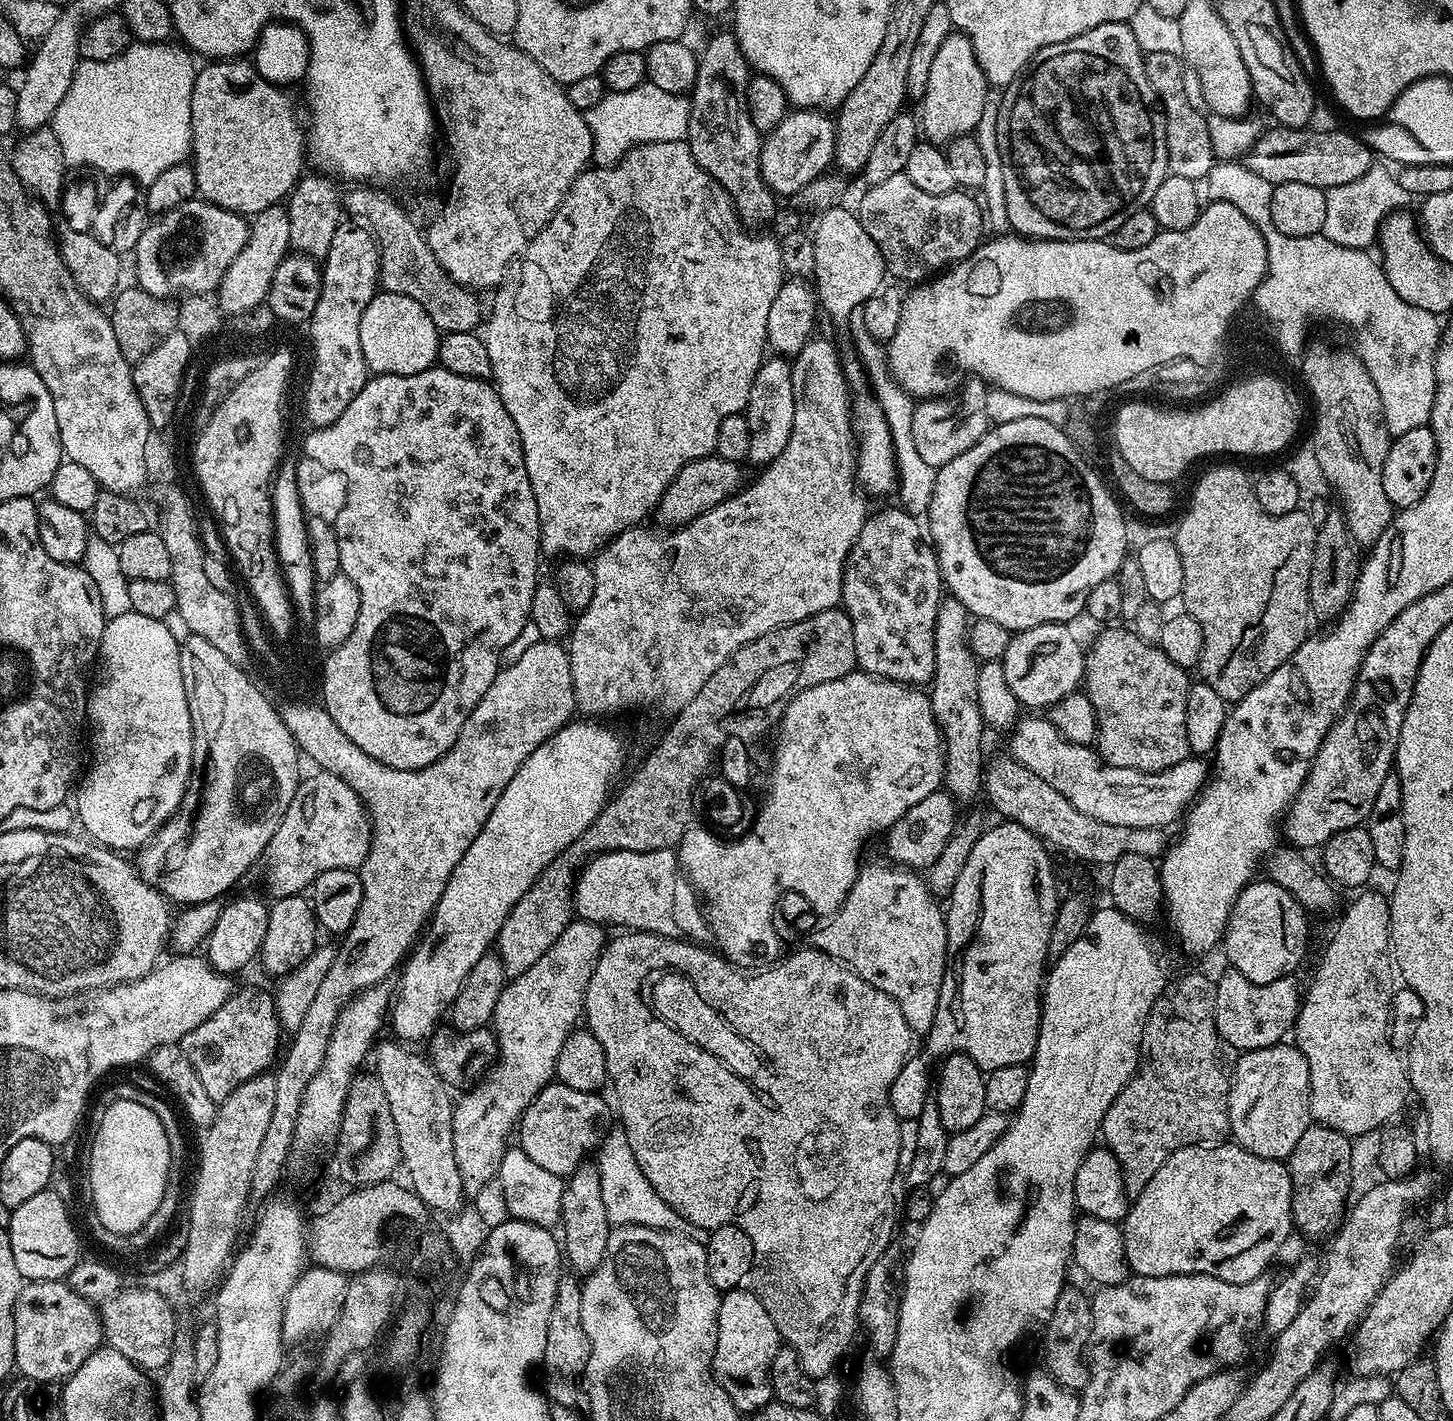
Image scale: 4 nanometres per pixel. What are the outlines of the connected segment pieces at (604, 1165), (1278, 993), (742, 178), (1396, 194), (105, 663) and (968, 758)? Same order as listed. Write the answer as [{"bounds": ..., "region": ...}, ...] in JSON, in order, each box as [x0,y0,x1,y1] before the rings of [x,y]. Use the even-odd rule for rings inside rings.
[{"bounds":[598,1126,709,1245],"region":[[[616,1126],[609,1131],[598,1149],[598,1167],[602,1178],[602,1203],[606,1205],[608,1222],[613,1226],[633,1224],[634,1226],[650,1226],[667,1232],[677,1232],[694,1242],[707,1245],[709,1229],[694,1226],[678,1210],[674,1210],[646,1182],[646,1174],[642,1174],[642,1166],[638,1166],[638,1158],[634,1158],[634,1150],[630,1150],[630,1138],[626,1138],[623,1127]]]},{"bounds":[1214,970,1302,1050],"region":[[[1227,970],[1216,980],[1216,997],[1214,998],[1214,1014],[1216,1025],[1226,1042],[1230,1042],[1237,1050],[1250,1048],[1265,1048],[1281,1043],[1284,1036],[1293,1031],[1296,1023],[1296,1015],[1300,1012],[1300,1001],[1302,999],[1302,988],[1295,984],[1292,976],[1283,976],[1269,984],[1255,984],[1245,978],[1241,972]]]},{"bounds":[686,31,778,230],"region":[[[735,31],[718,33],[698,56],[696,85],[690,93],[692,109],[686,143],[698,166],[712,175],[730,197],[741,224],[760,230],[763,224],[775,218],[778,197],[766,186],[760,173],[762,134],[754,122],[750,122],[746,102],[749,79],[748,59],[738,46]]]},{"bounds":[1321,162,1412,249],"region":[[[1374,162],[1370,168],[1353,182],[1325,189],[1326,215],[1321,235],[1340,246],[1351,249],[1369,249],[1379,235],[1381,222],[1390,213],[1409,207],[1412,197],[1398,182],[1395,173],[1385,163]]]},{"bounds":[74,611,193,850],"region":[[[134,611],[118,614],[118,618],[105,623],[98,657],[100,677],[97,680],[95,677],[88,694],[92,765],[74,792],[74,812],[79,827],[81,824],[83,831],[103,847],[113,850],[145,847],[164,821],[180,809],[188,781],[193,779],[192,723],[186,686],[182,682],[180,646],[181,641],[166,630],[164,621],[145,618]]]},{"bounds":[930,598,986,805],"region":[[[953,598],[940,601],[938,618],[934,626],[934,674],[930,681],[930,695],[934,718],[940,727],[940,735],[944,738],[944,778],[943,791],[961,805],[968,804],[982,792],[982,777],[985,775],[986,755],[984,756],[984,732],[986,725],[978,706],[978,670],[980,664],[972,648],[968,644],[970,614],[962,602]]]}]

